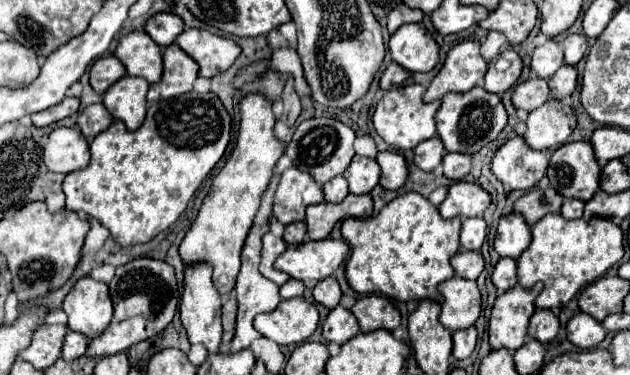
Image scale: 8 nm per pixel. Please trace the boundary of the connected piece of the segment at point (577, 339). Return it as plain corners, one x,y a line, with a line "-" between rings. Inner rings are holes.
579,312
567,322
567,338
571,344
587,350
597,346
605,338
605,328
589,314

